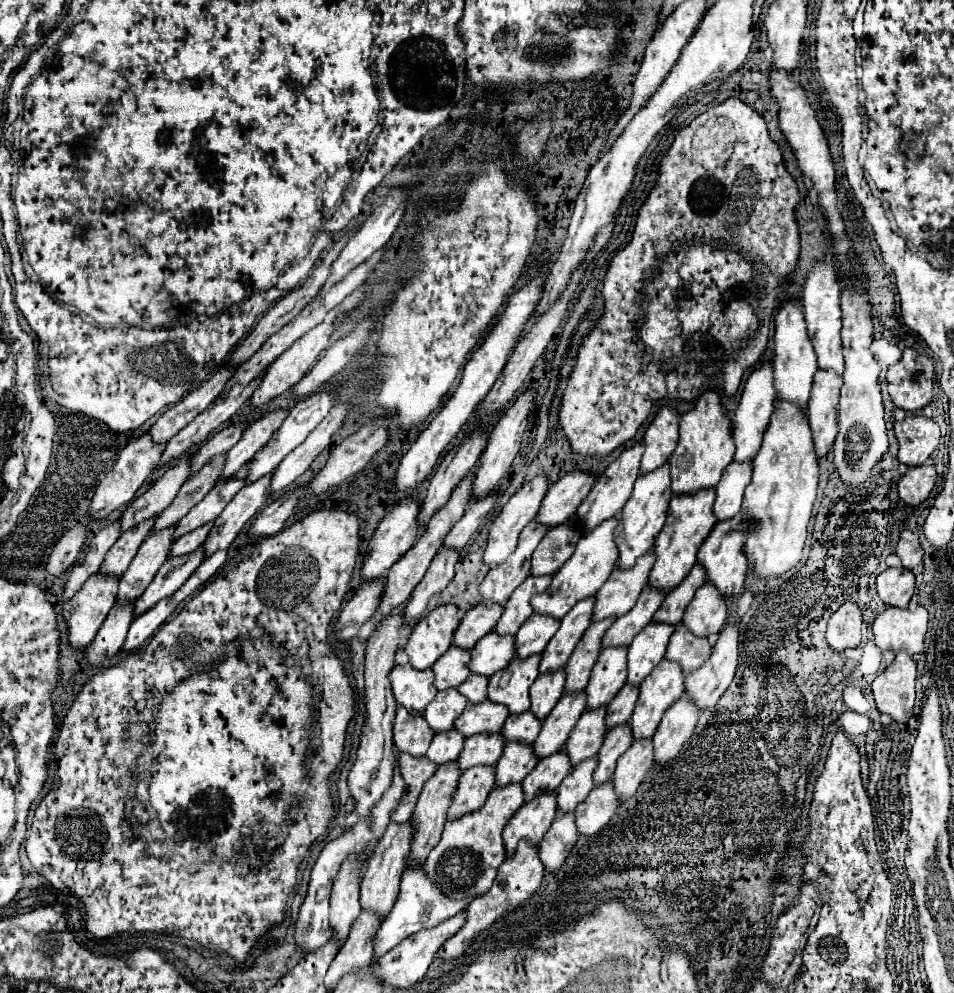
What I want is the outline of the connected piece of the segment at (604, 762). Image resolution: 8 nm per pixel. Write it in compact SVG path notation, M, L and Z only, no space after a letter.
M621 724L619 728L611 728L605 736L605 742L597 754L599 758L599 766L593 774L595 784L603 784L607 780L611 780L613 772L615 772L615 764L617 758L627 752L627 748L631 746L631 728L627 728L627 724Z

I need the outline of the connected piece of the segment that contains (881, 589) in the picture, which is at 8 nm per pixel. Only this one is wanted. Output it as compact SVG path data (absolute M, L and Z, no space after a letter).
M887 568L877 576L879 598L897 608L907 608L915 590L915 576L907 568Z

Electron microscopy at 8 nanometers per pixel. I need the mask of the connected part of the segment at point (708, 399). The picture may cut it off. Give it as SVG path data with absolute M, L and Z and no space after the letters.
M705 390L693 410L681 416L679 444L669 458L673 494L693 494L717 486L723 470L733 462L735 444L731 440L731 418L721 404L719 390Z

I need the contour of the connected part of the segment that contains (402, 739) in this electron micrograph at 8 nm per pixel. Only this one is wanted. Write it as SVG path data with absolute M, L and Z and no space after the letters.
M397 706L393 732L397 748L411 756L425 756L435 736L435 732L431 732L423 716L411 716L411 712L407 712L403 706Z

